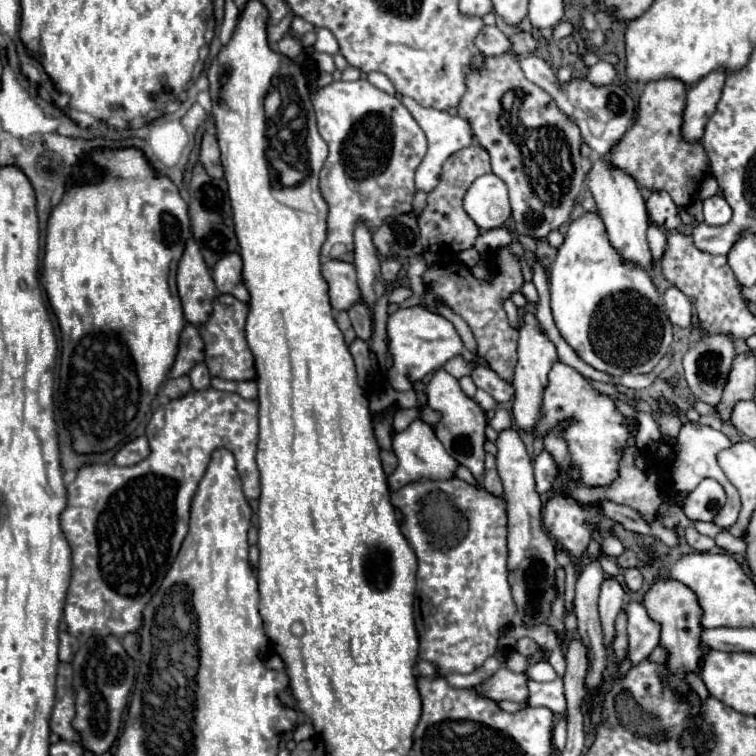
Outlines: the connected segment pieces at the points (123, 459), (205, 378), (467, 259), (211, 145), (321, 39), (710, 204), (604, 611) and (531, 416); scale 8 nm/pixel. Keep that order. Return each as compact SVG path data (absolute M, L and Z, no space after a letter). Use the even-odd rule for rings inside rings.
M137 437L129 443L125 443L113 457L115 465L135 465L139 463L145 455L149 453L149 445L147 445L147 439L145 437Z
M197 363L197 365L189 371L189 379L191 379L191 383L193 383L195 389L207 389L207 387L209 387L209 379L211 379L207 365L205 365L205 363Z
M467 249L458 253L458 259L469 268L473 268L481 258L481 254L475 249Z
M209 131L203 133L201 151L199 151L199 161L205 165L207 173L209 173L213 179L223 177L223 167L221 167L221 161L219 161L219 145L217 145L215 135L211 135Z
M319 29L317 31L317 41L315 41L315 51L323 51L329 55L337 55L339 53L339 45L337 39L333 37L333 33L329 29Z
M715 195L703 201L703 215L705 215L707 225L717 227L717 225L727 225L731 221L733 211L723 195Z
M607 577L601 585L601 593L603 597L599 597L599 615L605 631L605 643L611 643L615 635L615 617L619 615L625 603L625 589L615 577ZM603 599L605 599L605 605L603 605Z
M527 311L521 319L521 327L519 327L519 361L515 367L515 403L513 403L513 419L515 425L519 429L525 429L529 433L535 431L537 419L539 419L539 407L541 407L541 395L545 391L545 383L547 383L547 373L549 367L553 365L553 361L557 359L557 351L555 345L551 343L551 339L547 337L547 333L543 331L539 319L535 317L533 311Z

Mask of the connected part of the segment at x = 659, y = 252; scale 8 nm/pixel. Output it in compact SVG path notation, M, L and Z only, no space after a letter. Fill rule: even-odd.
M655 225L649 227L649 231L647 231L647 241L649 241L649 249L651 249L653 263L659 263L659 259L663 257L665 239L667 239L667 235L663 233L663 229L659 229L659 227L655 227Z

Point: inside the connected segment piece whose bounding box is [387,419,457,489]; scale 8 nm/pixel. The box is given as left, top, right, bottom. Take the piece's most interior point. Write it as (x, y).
(421, 455)

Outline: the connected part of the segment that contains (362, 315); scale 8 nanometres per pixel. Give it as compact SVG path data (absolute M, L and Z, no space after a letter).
M357 301L353 307L349 307L347 313L349 313L349 319L353 323L353 329L355 329L357 337L367 341L371 337L371 317L369 317L369 309L361 301Z

